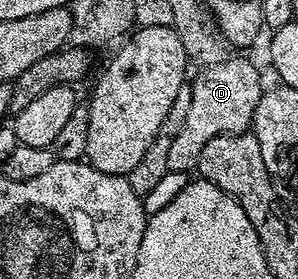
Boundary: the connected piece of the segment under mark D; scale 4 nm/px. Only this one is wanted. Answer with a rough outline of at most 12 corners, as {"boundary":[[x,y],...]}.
{"boundary":[[247,58],[196,76],[169,160],[185,172],[254,121],[263,84]]}

